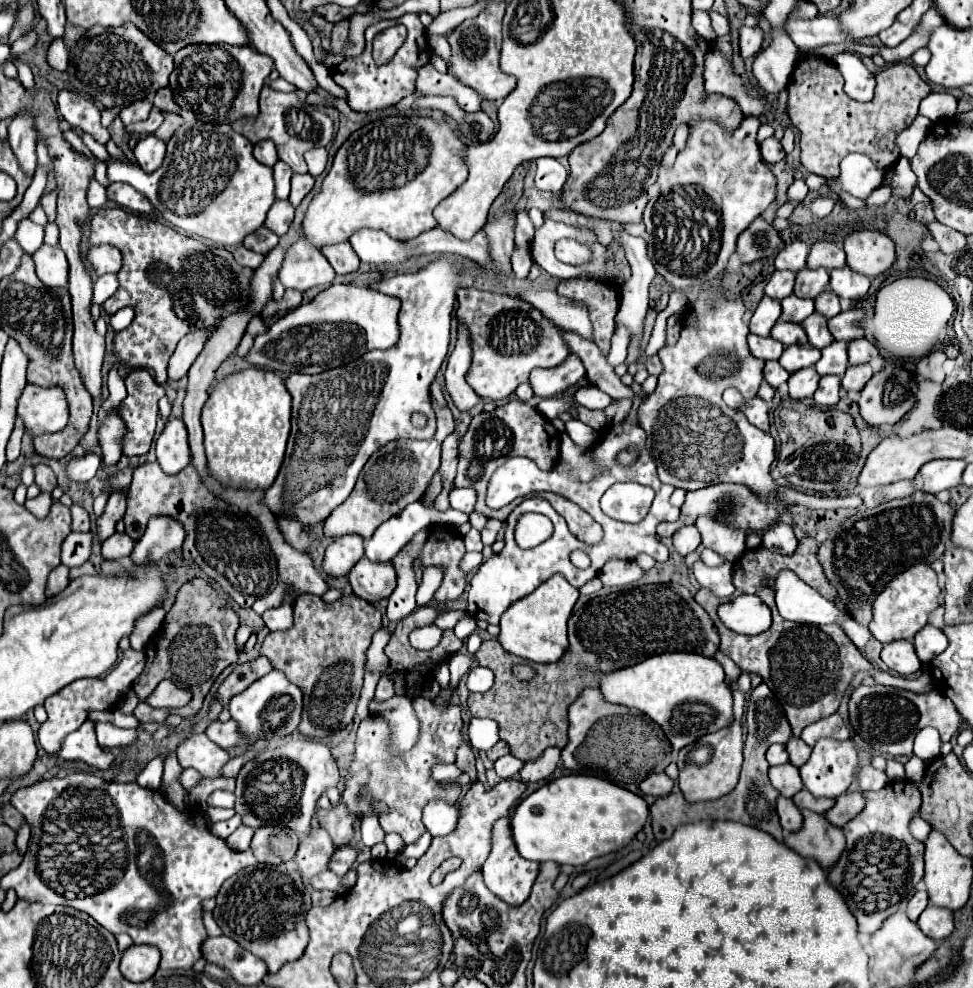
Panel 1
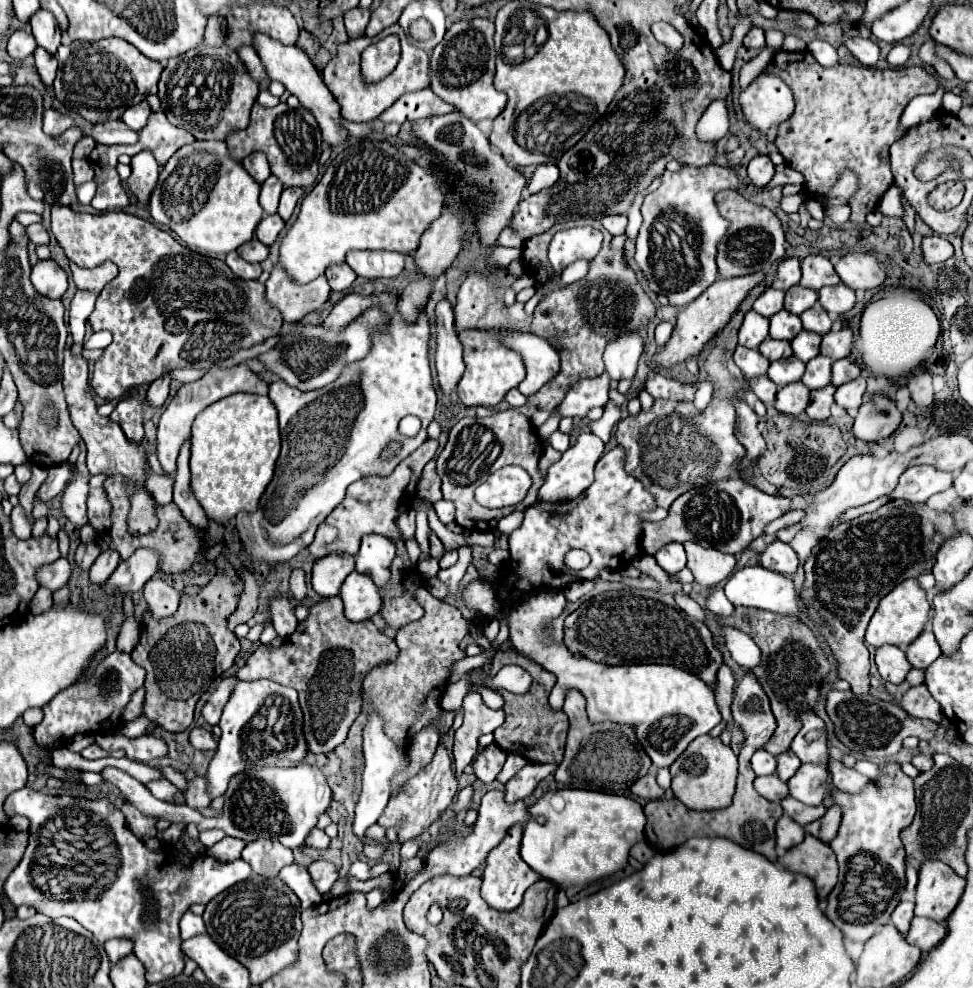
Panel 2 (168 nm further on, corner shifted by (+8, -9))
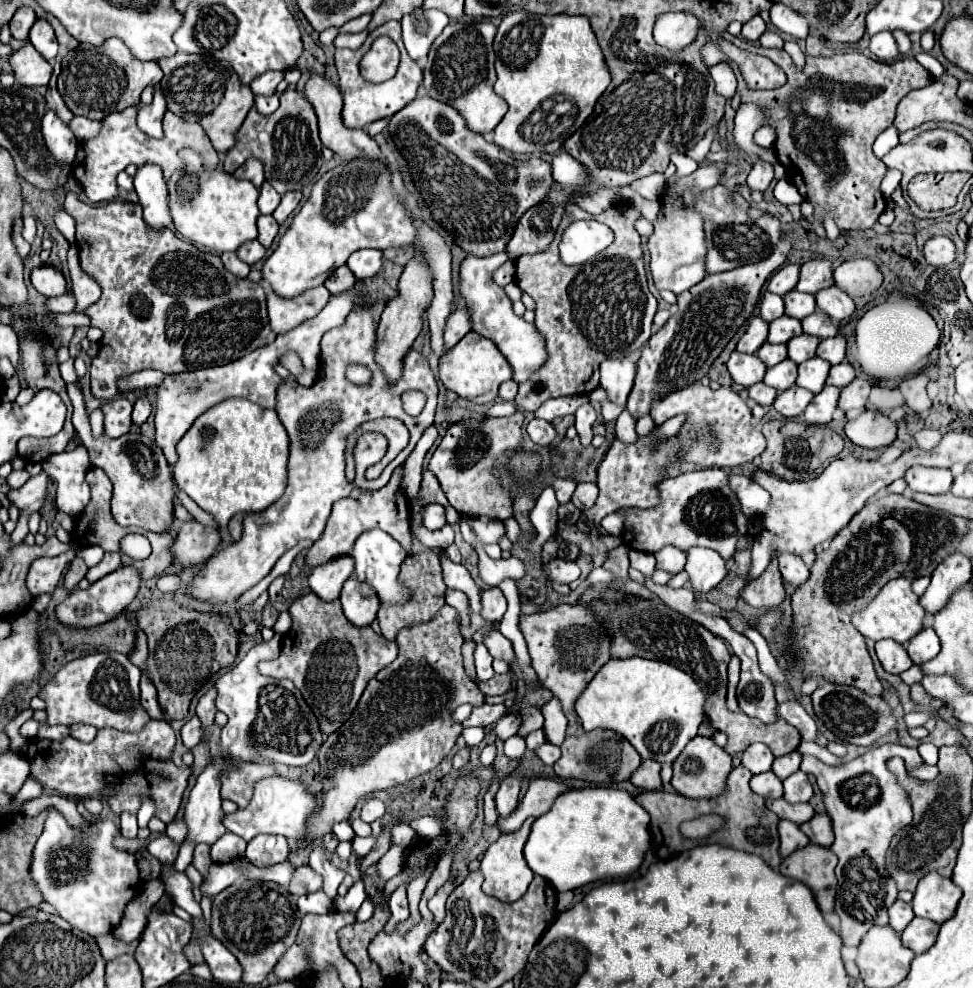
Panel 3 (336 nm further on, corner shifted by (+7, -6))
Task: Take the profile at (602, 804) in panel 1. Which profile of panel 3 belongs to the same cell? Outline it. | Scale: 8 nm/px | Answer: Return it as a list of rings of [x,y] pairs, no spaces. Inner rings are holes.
[[[609,787],[571,789],[557,797],[551,809],[535,819],[531,835],[525,843],[525,859],[533,873],[545,877],[559,893],[583,887],[591,881],[609,877],[627,877],[639,869],[645,851],[649,849],[649,813],[627,793]]]

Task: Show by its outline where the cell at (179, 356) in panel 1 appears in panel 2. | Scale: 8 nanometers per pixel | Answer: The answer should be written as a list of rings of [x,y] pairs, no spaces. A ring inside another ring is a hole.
[[[164,374],[160,380],[156,380],[156,382],[150,384],[150,388],[146,392],[148,406],[152,406],[152,408],[162,406],[166,402],[166,398],[168,398],[168,390],[170,390],[170,376]]]

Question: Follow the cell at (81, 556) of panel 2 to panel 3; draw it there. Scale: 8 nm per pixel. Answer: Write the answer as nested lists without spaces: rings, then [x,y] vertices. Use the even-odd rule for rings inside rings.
[[[75,557],[75,559],[71,561],[71,567],[69,567],[67,575],[65,575],[65,587],[67,587],[67,589],[73,589],[73,587],[85,577],[87,569],[89,569],[89,567],[85,565],[85,561],[83,561],[81,557]]]

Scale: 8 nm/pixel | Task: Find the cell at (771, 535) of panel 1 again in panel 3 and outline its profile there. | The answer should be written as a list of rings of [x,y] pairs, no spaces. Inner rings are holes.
[[[779,553],[777,555],[777,563],[779,563],[779,571],[783,575],[783,579],[795,587],[799,587],[801,583],[807,581],[809,577],[809,569],[803,563],[803,559],[799,555],[793,553]]]

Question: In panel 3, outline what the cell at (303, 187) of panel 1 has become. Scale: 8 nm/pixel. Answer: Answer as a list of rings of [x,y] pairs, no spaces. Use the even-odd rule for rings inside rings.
[[[289,191],[289,193],[285,193],[283,199],[281,199],[281,203],[279,203],[279,207],[275,209],[273,217],[279,223],[283,223],[295,211],[295,207],[299,205],[299,201],[301,201],[301,191]]]

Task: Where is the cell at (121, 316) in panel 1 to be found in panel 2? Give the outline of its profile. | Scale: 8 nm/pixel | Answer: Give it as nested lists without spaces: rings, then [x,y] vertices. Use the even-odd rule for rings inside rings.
[[[102,330],[102,332],[94,332],[88,340],[86,340],[86,348],[106,348],[112,342],[112,334]]]

